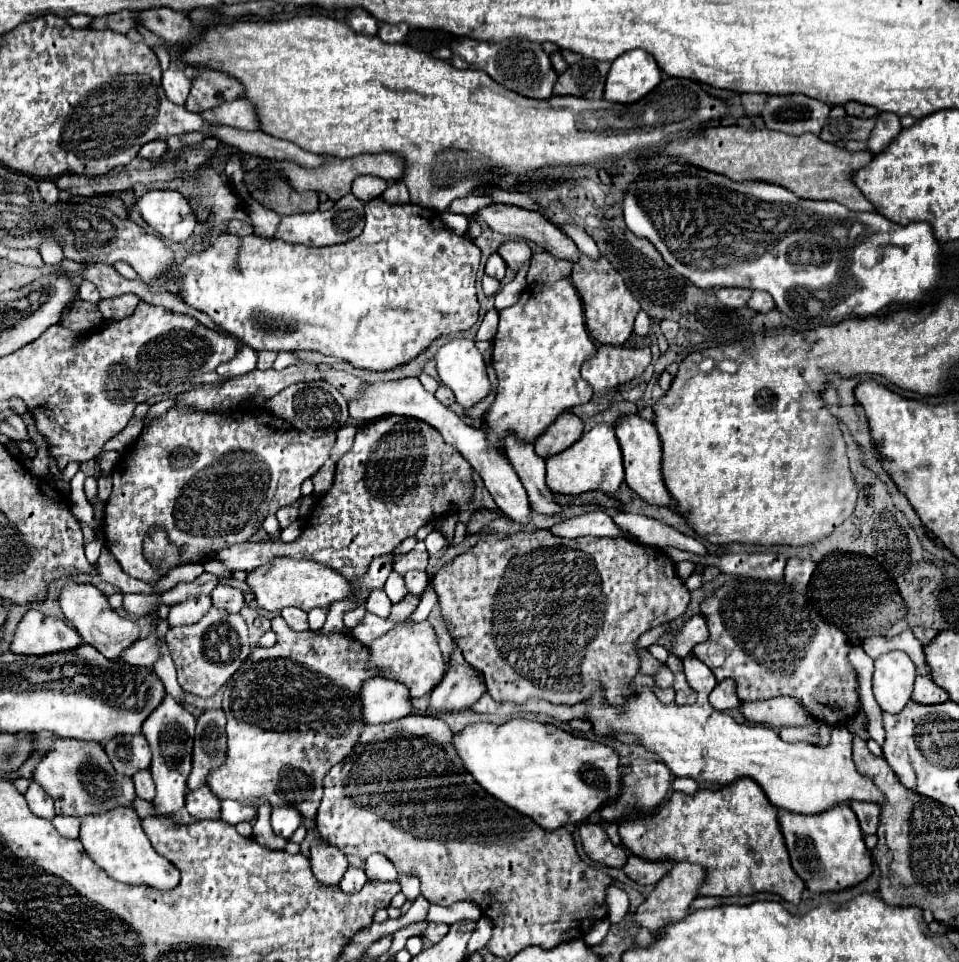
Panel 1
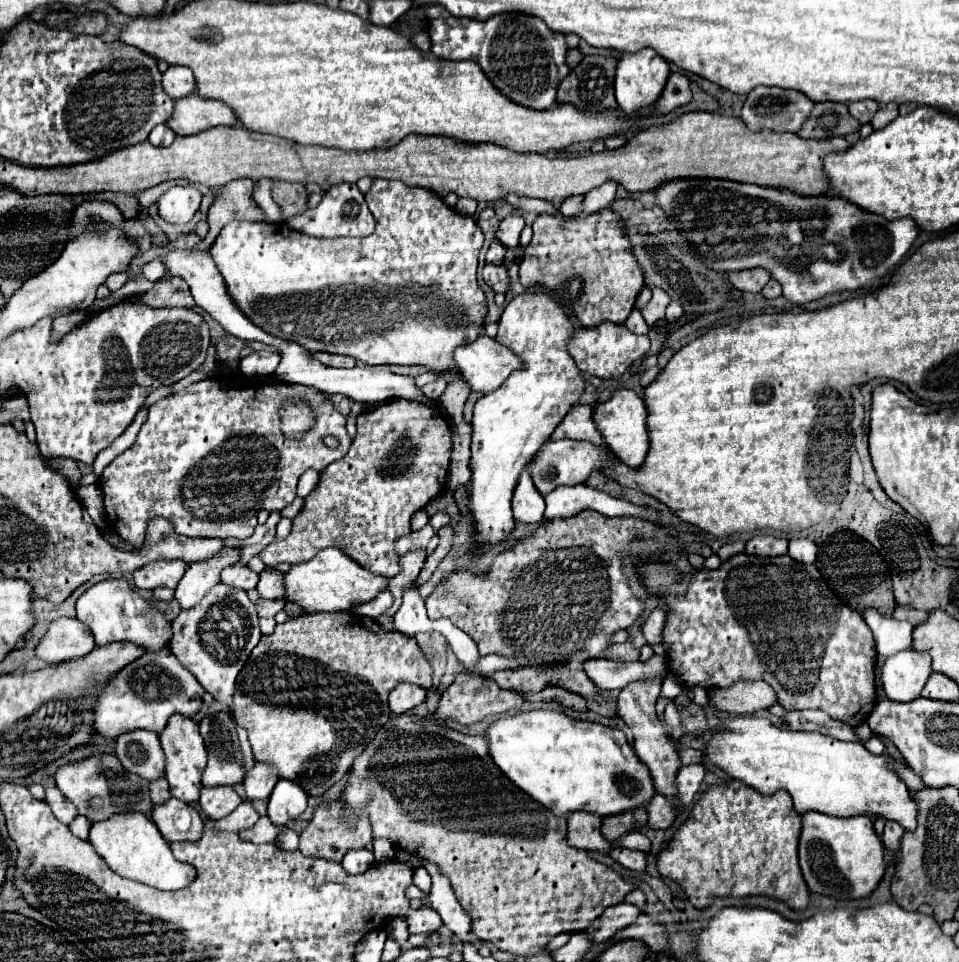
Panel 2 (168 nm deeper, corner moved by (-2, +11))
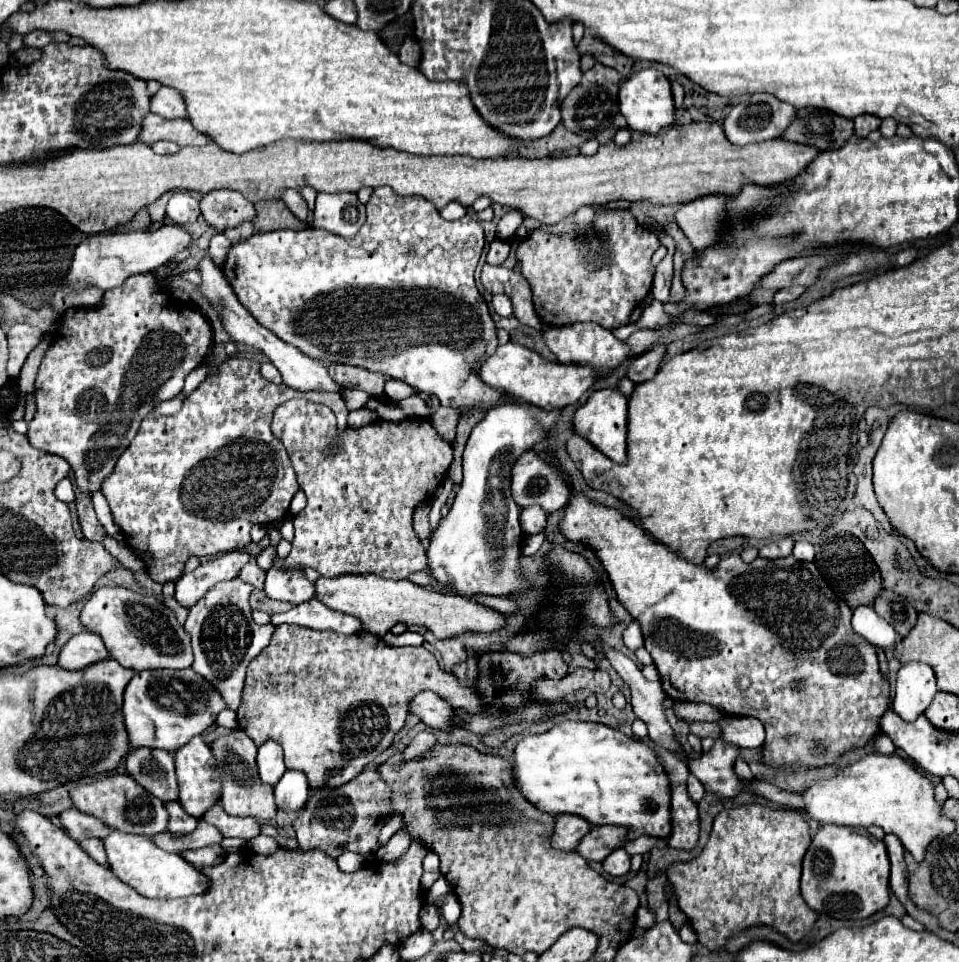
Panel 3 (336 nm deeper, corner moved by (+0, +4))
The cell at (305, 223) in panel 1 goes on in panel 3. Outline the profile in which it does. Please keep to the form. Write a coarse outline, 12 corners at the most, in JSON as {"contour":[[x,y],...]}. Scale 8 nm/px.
{"contour":[[317,193],[313,229],[353,239],[365,223],[355,193]]}

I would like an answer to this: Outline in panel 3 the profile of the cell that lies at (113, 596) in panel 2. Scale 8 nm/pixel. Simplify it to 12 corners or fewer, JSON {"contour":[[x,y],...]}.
{"contour":[[101,587],[81,625],[123,667],[185,669],[189,635],[151,595]]}

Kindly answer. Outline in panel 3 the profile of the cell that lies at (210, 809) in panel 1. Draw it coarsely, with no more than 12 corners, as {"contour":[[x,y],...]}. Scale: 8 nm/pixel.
{"contour":[[221,805],[209,807],[203,819],[225,837],[245,841],[259,835],[257,819],[227,815]]}

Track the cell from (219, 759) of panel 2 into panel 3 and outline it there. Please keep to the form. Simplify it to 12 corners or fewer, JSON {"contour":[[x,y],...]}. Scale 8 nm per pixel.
{"contour":[[245,731],[211,743],[229,815],[275,819],[273,789],[261,787],[257,747]]}

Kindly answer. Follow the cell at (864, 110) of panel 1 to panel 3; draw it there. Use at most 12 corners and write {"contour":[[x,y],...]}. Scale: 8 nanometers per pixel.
{"contour":[[859,115],[855,135],[861,139],[877,129],[881,119],[875,115]]}

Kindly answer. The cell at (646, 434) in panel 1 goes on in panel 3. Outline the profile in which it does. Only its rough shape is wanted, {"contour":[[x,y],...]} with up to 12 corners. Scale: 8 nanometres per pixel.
{"contour":[[595,391],[573,425],[615,463],[627,461],[629,401]]}

